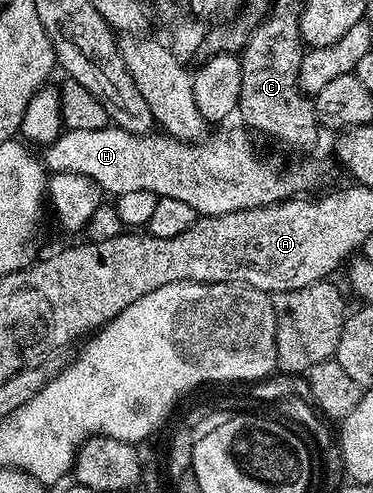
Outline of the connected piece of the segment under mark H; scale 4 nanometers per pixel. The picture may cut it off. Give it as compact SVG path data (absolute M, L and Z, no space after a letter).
M108 125L105 129L64 130L58 139L42 148L41 160L48 172L84 174L104 192L112 191L112 196L115 197L134 193L137 189L149 189L149 193L160 197L177 197L177 201L185 201L185 205L194 209L199 217L237 213L254 207L272 207L274 203L302 196L314 185L315 171L311 167L303 167L300 171L291 171L286 175L285 172L270 167L265 160L258 159L255 147L251 144L252 136L246 130L243 131L223 131L220 135L212 134L202 141L185 143L166 133L134 135L114 125Z

